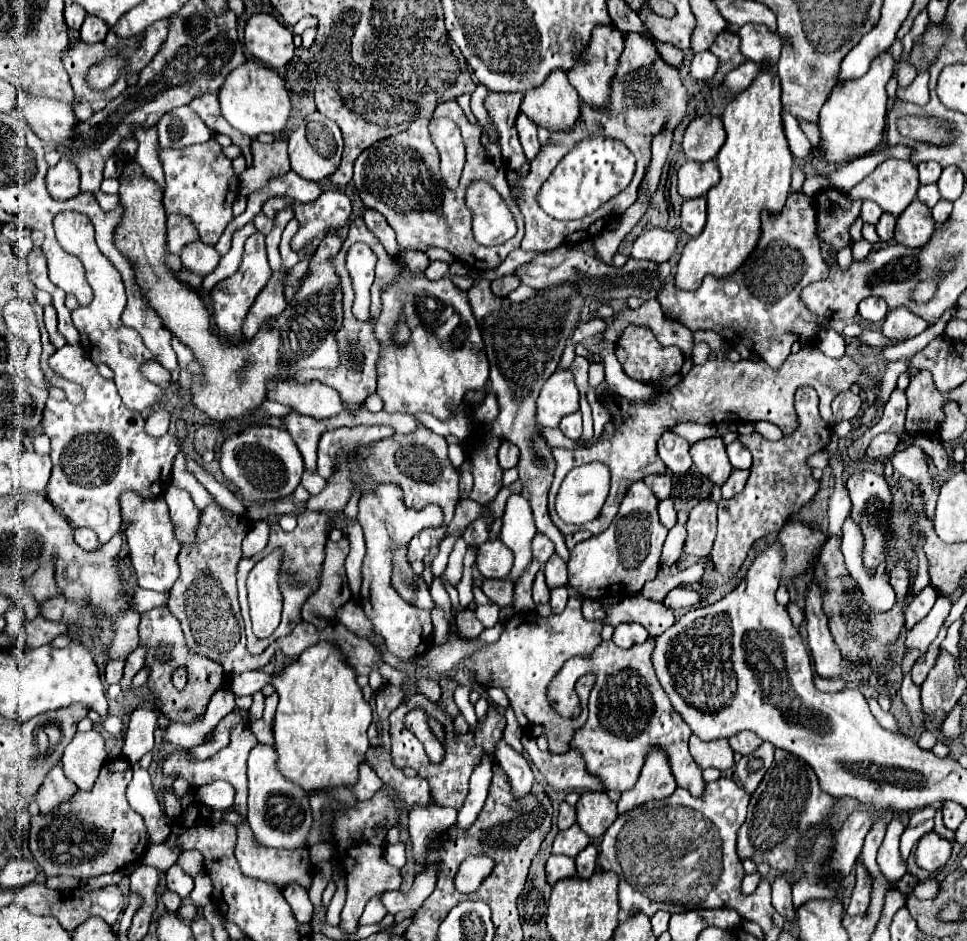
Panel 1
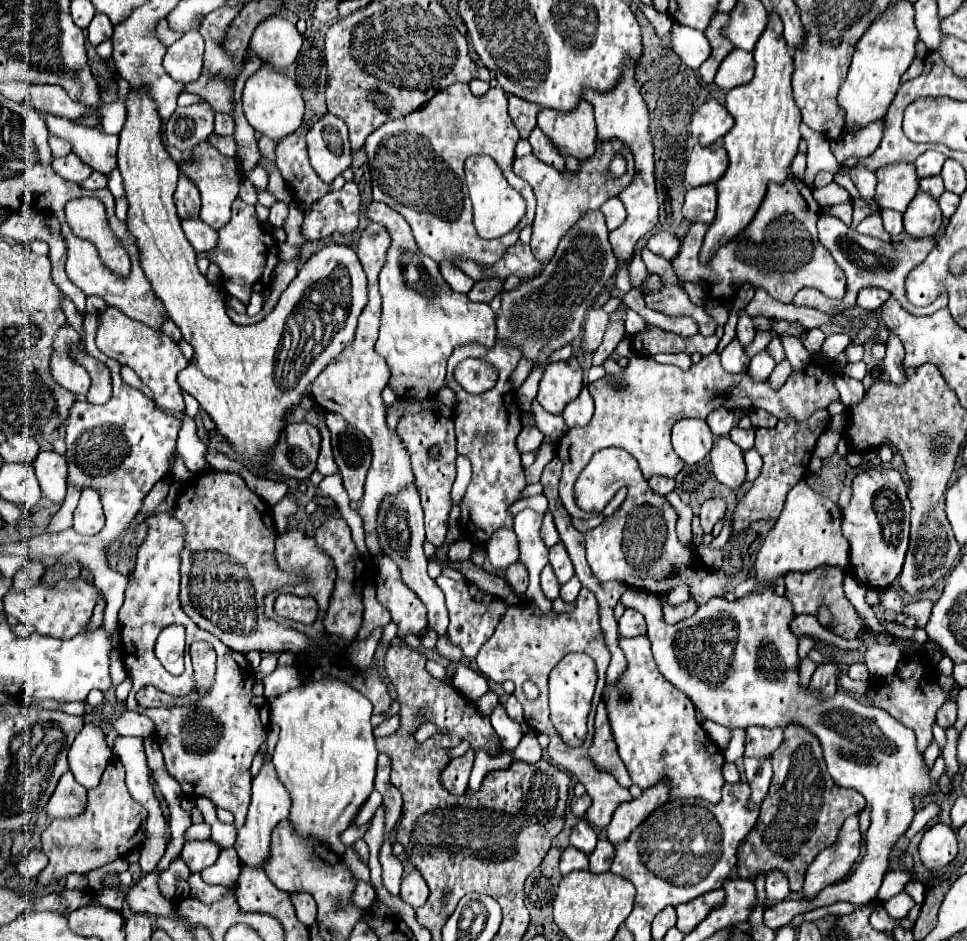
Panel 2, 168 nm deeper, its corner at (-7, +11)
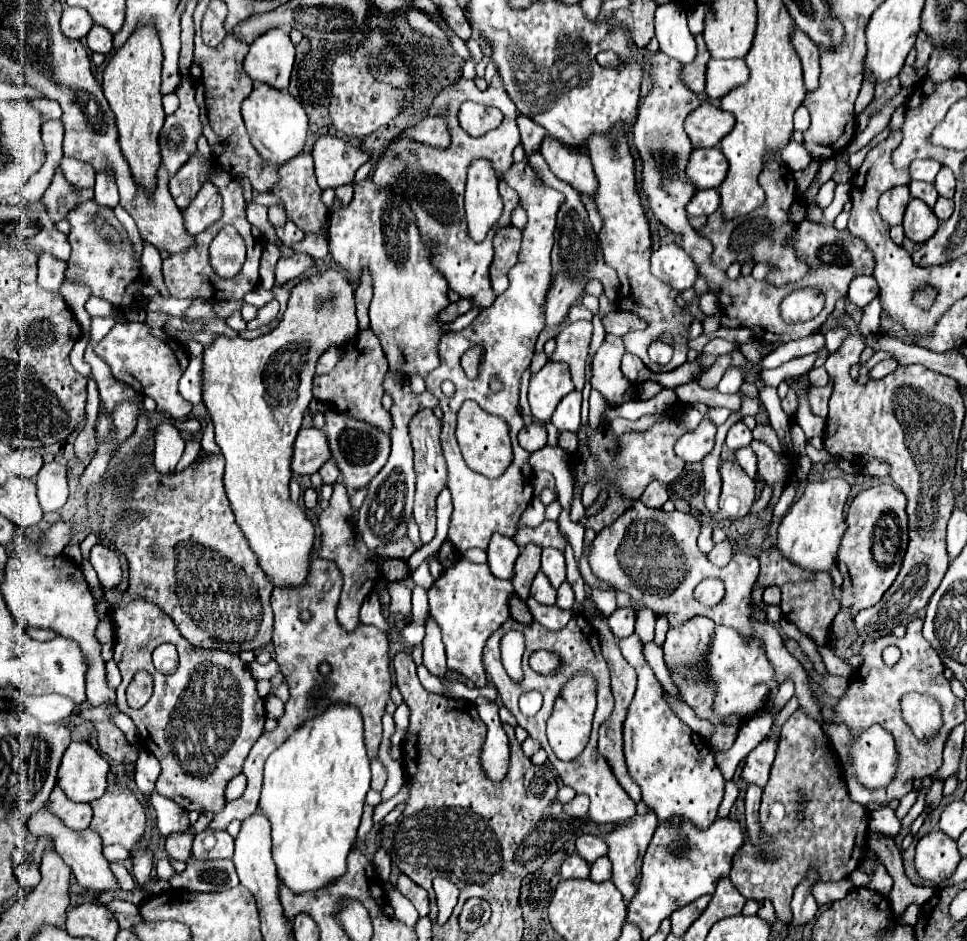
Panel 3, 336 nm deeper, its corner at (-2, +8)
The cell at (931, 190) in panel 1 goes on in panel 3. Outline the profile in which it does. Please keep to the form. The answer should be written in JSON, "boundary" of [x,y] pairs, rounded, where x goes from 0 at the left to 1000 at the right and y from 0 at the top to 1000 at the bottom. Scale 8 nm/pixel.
{"boundary":[[[944,191],[944,193],[940,196],[940,204],[942,204],[944,210],[950,210],[950,213],[959,215],[961,221],[965,221],[967,215],[969,215],[969,210],[971,210],[967,198],[961,196],[961,193],[946,193],[946,191]]]}

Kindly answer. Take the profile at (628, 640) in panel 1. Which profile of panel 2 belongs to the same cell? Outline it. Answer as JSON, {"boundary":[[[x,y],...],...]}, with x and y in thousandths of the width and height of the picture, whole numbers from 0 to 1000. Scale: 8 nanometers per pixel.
{"boundary":[[[647,647],[645,654],[639,660],[639,671],[643,677],[658,677],[658,675],[666,675],[666,654],[656,649],[656,647]]]}

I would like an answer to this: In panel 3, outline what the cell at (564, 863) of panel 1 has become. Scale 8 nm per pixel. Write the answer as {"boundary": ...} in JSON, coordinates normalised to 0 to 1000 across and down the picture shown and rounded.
{"boundary":[[[593,908],[582,916],[580,931],[582,933],[609,933],[609,918],[599,908]]]}

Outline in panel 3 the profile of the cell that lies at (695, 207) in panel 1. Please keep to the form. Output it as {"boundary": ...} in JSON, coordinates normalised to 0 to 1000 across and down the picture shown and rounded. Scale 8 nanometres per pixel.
{"boundary":[[[721,202],[721,206],[717,208],[717,213],[710,217],[710,227],[713,230],[733,230],[744,221],[746,213],[744,213],[744,202]]]}

